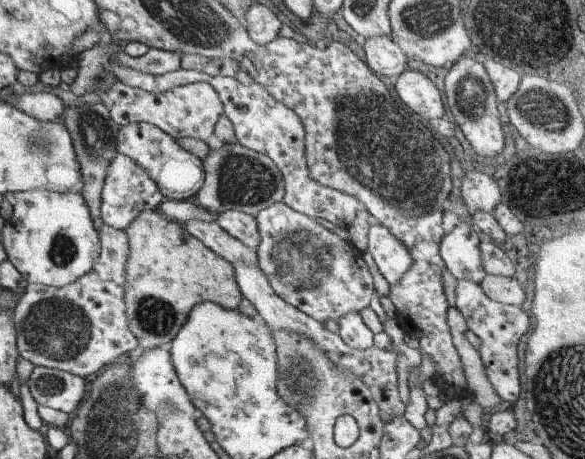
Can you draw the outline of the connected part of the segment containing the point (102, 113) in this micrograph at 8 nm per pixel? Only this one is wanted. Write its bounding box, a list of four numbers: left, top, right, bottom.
[65,103,121,234]

